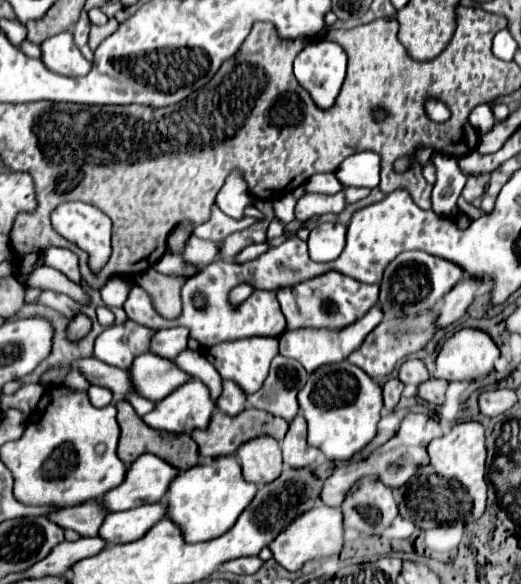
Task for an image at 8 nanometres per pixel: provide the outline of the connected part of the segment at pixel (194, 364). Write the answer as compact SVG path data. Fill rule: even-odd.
M184 351L182 355L178 355L174 359L178 363L178 367L186 373L190 373L192 377L200 379L202 383L206 383L206 387L210 389L212 399L216 401L218 395L222 393L222 377L218 375L216 367L206 359L206 355L202 355L200 351Z

